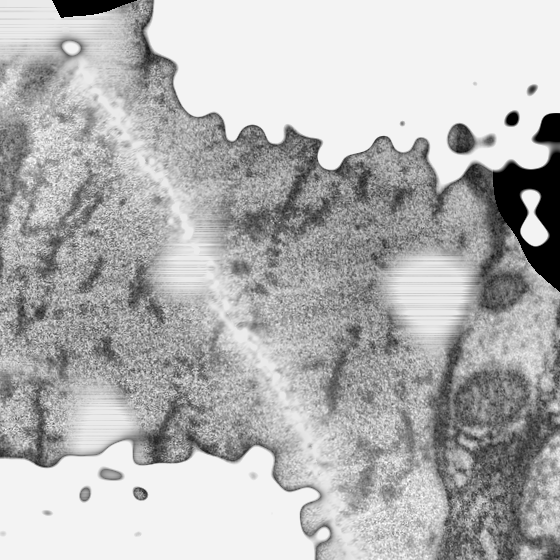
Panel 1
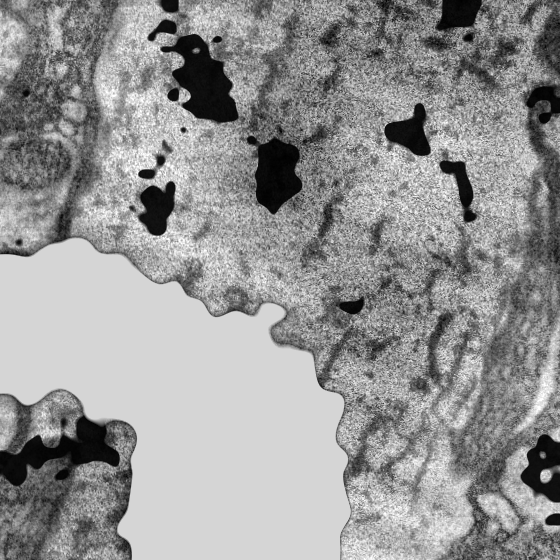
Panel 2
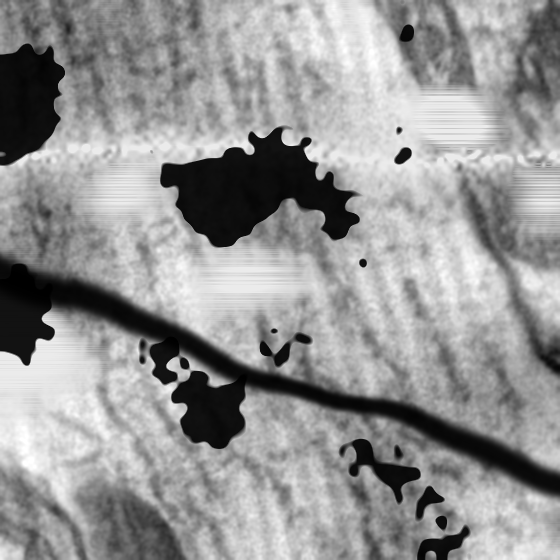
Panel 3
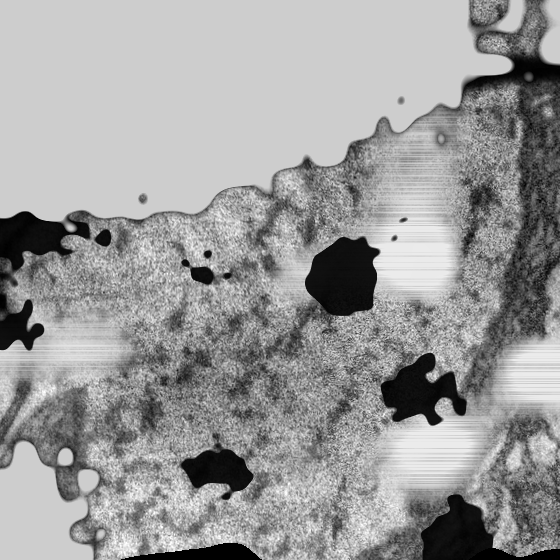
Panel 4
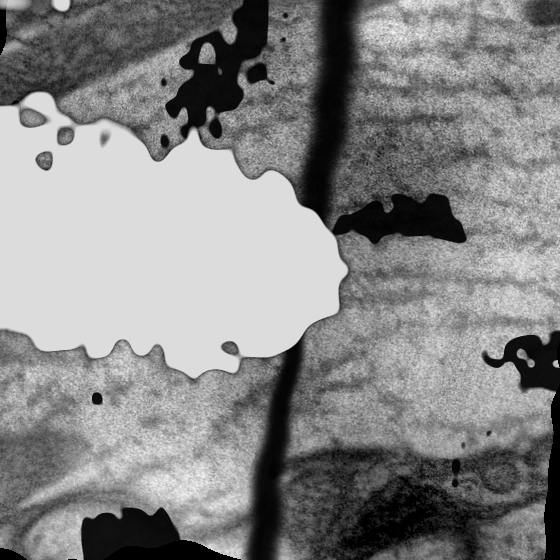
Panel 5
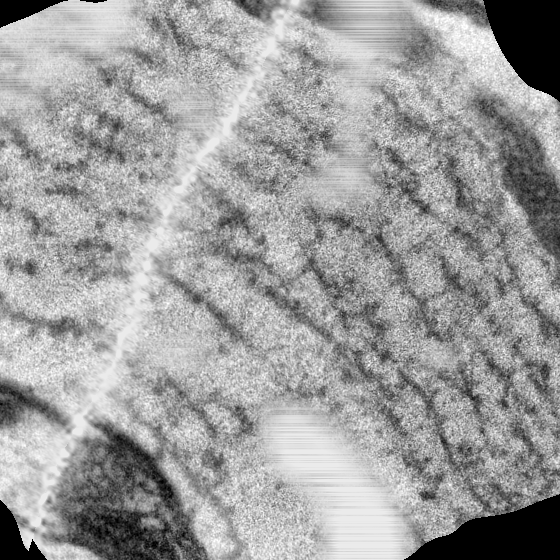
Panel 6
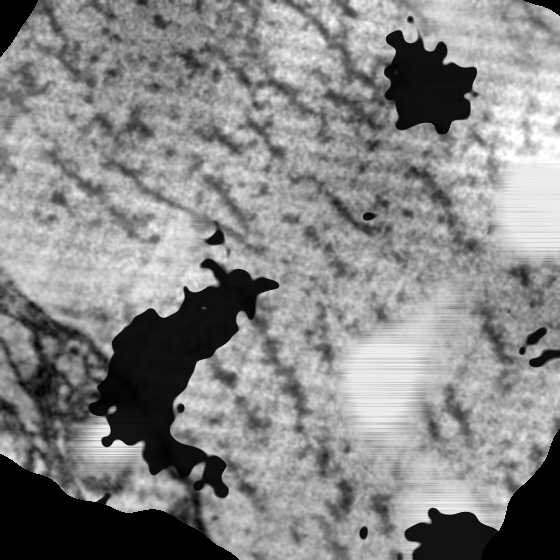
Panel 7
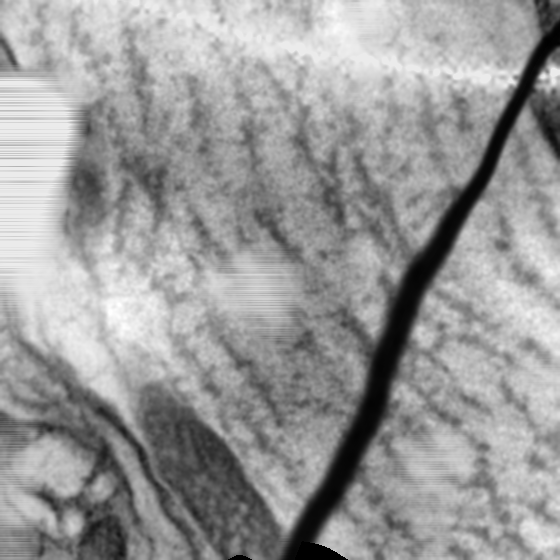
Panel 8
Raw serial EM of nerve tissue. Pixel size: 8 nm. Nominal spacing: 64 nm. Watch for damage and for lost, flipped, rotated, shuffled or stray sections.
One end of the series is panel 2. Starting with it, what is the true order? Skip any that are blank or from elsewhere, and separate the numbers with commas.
2, 1, 4, 5, 6, 8, 3, 7

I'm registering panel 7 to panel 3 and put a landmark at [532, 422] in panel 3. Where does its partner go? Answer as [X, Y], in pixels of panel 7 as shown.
[252, 510]

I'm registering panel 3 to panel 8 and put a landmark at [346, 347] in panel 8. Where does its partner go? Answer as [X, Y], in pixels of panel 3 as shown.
[259, 402]

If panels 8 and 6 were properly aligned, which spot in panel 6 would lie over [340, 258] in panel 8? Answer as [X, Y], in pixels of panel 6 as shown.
[304, 239]

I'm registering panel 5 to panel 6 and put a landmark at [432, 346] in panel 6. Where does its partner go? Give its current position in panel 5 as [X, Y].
[395, 156]

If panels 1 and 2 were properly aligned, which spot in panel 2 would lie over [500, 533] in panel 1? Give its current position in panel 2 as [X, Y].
[42, 35]

